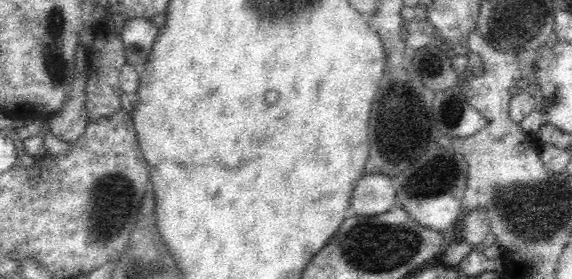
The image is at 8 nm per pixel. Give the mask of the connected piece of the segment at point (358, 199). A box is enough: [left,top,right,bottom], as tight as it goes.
[350,174,396,218]

